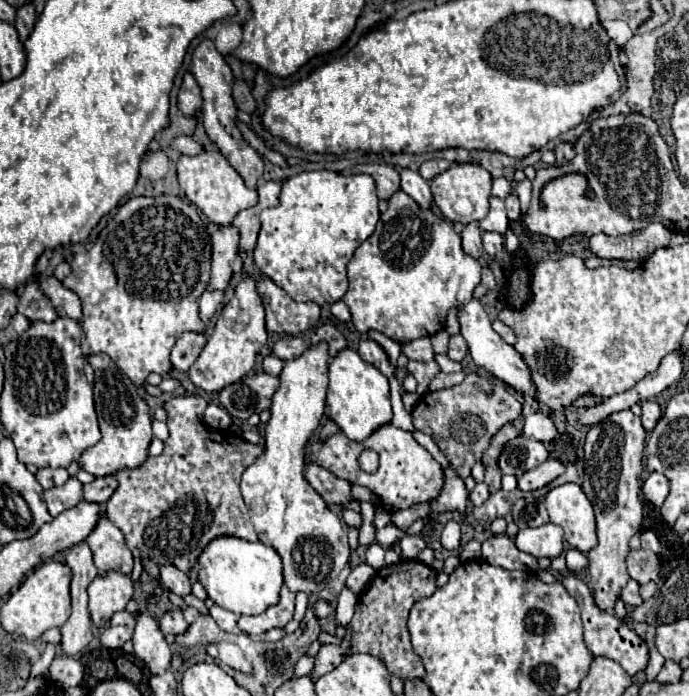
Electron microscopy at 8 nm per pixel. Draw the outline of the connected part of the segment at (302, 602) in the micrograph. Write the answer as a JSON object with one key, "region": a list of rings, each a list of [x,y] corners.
{"region":[[[300,591],[300,593],[296,595],[296,611],[294,611],[294,619],[300,621],[300,619],[304,617],[306,609],[308,609],[308,593]]]}

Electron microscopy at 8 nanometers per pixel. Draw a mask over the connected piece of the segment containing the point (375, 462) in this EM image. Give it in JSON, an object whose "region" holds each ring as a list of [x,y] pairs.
{"region":[[[365,449],[359,457],[359,465],[366,472],[375,472],[379,465],[378,454],[373,450]]]}

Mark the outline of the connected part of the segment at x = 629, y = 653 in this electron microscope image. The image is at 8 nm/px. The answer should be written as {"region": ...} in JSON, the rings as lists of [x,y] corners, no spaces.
{"region":[[[568,573],[568,575],[562,577],[562,583],[568,589],[568,593],[572,593],[572,597],[576,597],[576,601],[580,605],[582,621],[584,621],[584,641],[586,641],[588,649],[594,655],[602,655],[602,657],[608,657],[608,659],[620,663],[622,669],[628,675],[636,675],[640,669],[646,669],[646,663],[648,663],[648,647],[646,647],[646,643],[624,621],[620,621],[614,613],[600,611],[594,605],[594,599],[592,599],[592,593],[590,593],[588,585],[584,585],[584,581],[578,575]]]}

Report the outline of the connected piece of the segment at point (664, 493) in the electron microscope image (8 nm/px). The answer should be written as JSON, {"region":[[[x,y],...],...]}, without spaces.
{"region":[[[652,471],[648,475],[648,479],[644,481],[642,487],[645,499],[648,499],[657,509],[662,506],[664,499],[668,497],[668,491],[670,491],[670,481],[662,473],[656,473],[656,471]]]}

